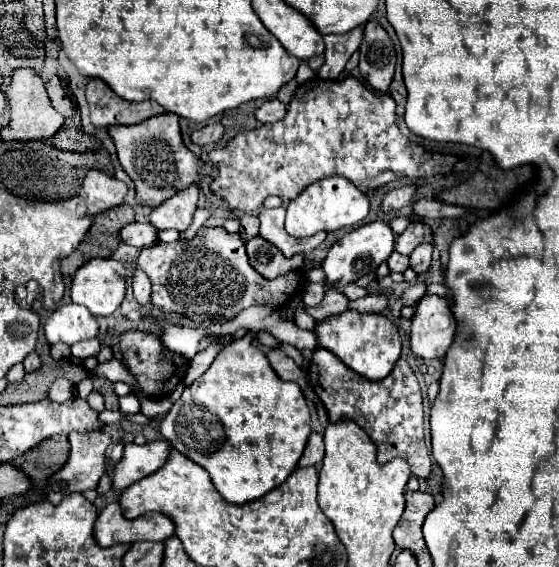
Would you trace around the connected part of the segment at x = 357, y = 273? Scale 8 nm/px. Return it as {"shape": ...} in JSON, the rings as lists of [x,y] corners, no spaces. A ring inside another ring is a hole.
{"shape":[[[385,221],[365,223],[365,225],[349,231],[329,249],[329,253],[321,265],[327,275],[327,281],[331,283],[331,287],[339,289],[339,285],[357,281],[357,279],[373,273],[381,263],[387,263],[389,255],[393,253],[393,243],[395,243],[395,235],[393,235],[389,223],[385,223]]]}

